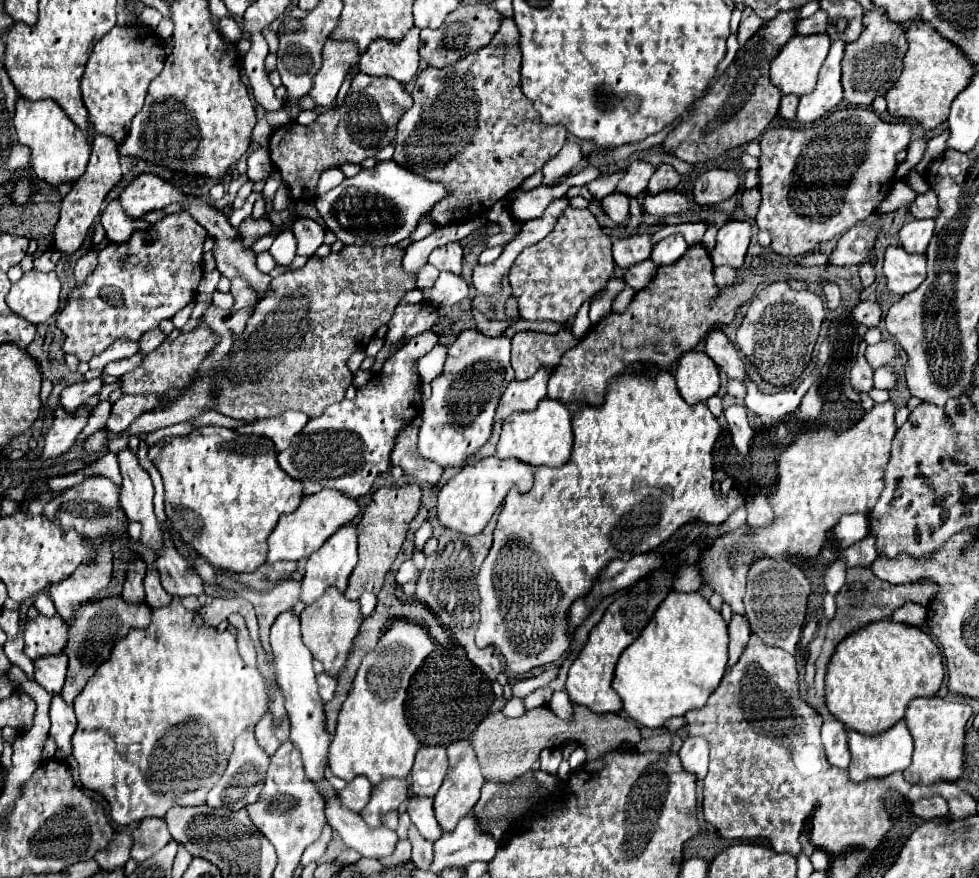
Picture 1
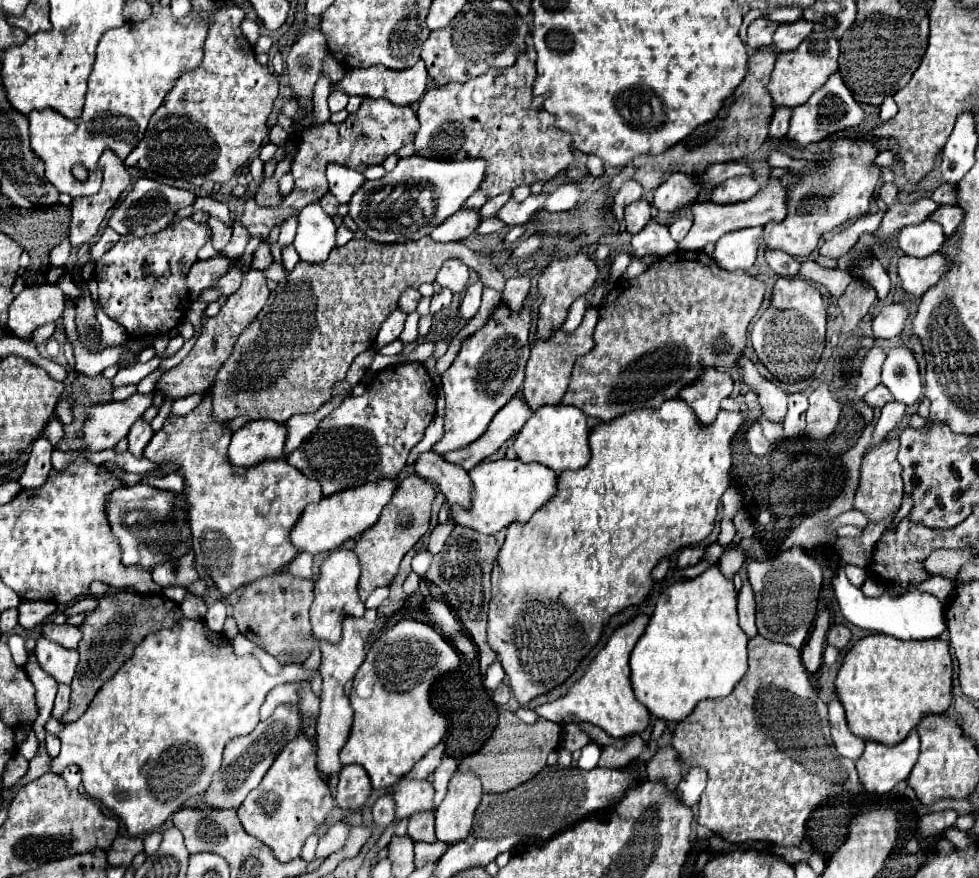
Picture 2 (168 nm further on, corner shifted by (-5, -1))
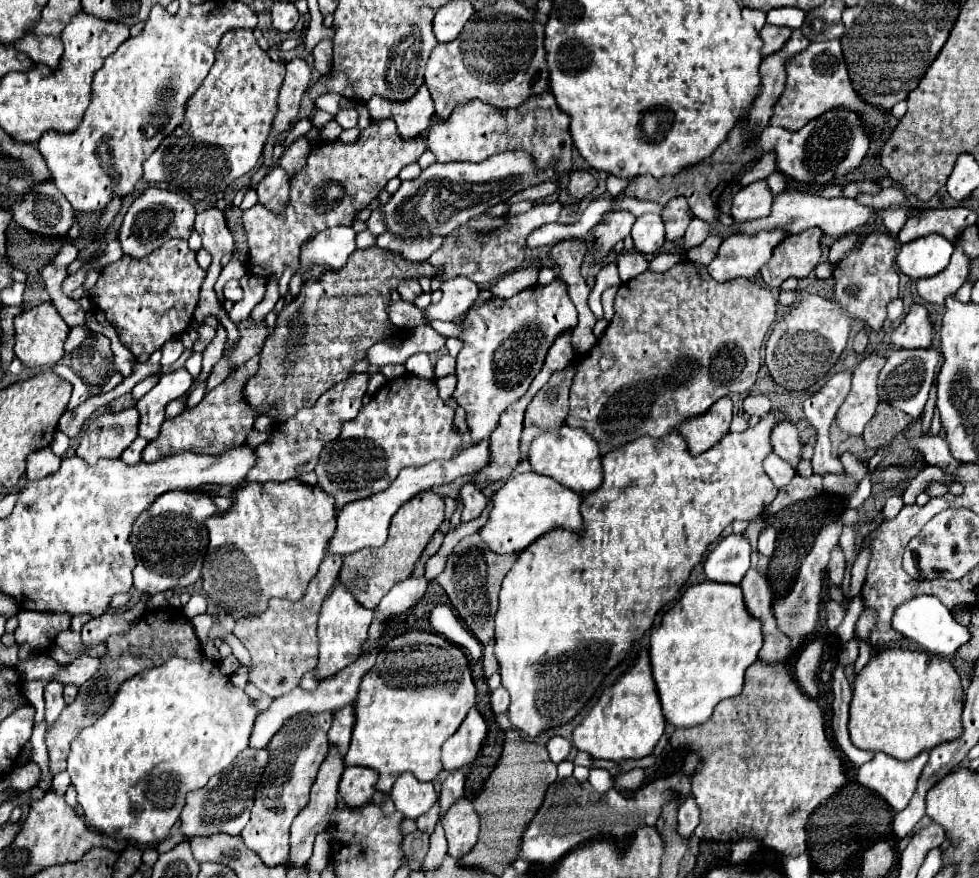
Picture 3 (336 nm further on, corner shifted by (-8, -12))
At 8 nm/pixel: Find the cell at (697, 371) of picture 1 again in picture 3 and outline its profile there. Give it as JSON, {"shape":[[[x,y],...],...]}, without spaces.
{"shape":[[[723,397],[715,403],[703,417],[695,417],[695,421],[687,421],[687,425],[679,427],[679,435],[685,437],[691,455],[701,455],[713,445],[717,445],[723,435],[729,433],[733,403],[729,397]]]}

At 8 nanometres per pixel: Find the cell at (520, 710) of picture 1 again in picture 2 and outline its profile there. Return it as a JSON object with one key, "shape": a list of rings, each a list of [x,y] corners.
{"shape":[[[640,614],[634,616],[630,622],[618,626],[608,644],[600,650],[600,654],[590,662],[582,678],[568,690],[568,694],[552,704],[540,704],[534,708],[534,712],[542,718],[548,718],[552,722],[568,724],[568,722],[590,722],[594,726],[600,726],[606,734],[612,738],[624,738],[630,734],[640,734],[650,720],[650,714],[644,710],[640,702],[636,702],[636,696],[632,694],[630,686],[630,652],[638,638],[644,634],[644,628],[648,624],[650,616]]]}

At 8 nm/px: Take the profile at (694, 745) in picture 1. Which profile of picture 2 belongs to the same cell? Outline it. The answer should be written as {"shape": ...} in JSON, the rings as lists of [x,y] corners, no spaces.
{"shape":[[[690,766],[688,774],[680,780],[678,792],[682,794],[682,800],[688,806],[694,806],[700,800],[700,794],[706,788],[706,780],[708,780],[708,772],[702,770],[700,766]]]}

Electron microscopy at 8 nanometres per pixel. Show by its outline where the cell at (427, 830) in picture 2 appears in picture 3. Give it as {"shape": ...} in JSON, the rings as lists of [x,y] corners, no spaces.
{"shape":[[[435,803],[427,813],[423,813],[419,819],[417,819],[417,827],[419,831],[427,831],[427,833],[433,833],[437,821],[439,821],[439,813],[441,813],[441,807],[439,803]]]}

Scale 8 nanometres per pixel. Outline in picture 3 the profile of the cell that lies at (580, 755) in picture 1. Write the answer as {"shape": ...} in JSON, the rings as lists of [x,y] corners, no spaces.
{"shape":[[[591,769],[589,775],[589,783],[599,791],[599,793],[607,793],[609,789],[613,789],[613,779],[605,769]]]}

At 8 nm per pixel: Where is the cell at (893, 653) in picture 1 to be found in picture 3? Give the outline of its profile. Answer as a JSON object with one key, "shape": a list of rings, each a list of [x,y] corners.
{"shape":[[[883,649],[875,655],[855,677],[853,699],[849,713],[849,733],[851,741],[859,749],[883,751],[899,761],[909,761],[921,751],[929,751],[941,743],[953,741],[963,733],[961,725],[963,713],[963,687],[953,665],[937,655],[909,651],[909,649]]]}

